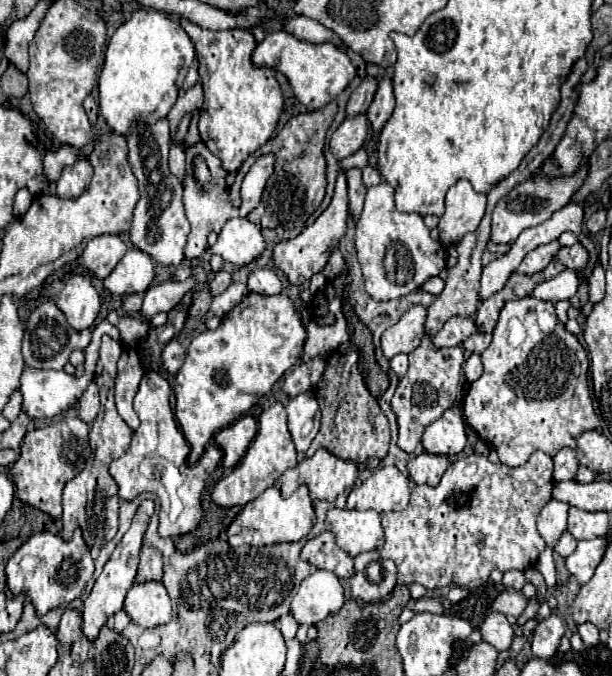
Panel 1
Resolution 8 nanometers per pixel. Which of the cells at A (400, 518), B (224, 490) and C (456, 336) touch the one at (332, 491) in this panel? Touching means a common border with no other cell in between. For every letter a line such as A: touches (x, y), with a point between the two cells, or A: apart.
A: apart
B: touches (287, 470)
C: apart

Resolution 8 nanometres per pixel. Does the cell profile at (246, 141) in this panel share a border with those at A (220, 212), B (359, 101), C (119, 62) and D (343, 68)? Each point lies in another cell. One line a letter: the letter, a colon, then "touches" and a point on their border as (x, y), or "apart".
A: touches (215, 155)
B: apart
C: touches (190, 39)
D: touches (259, 64)

